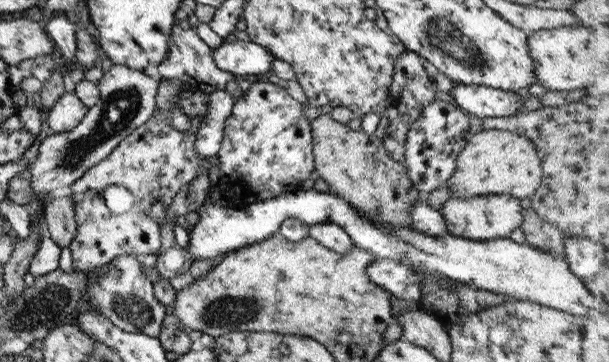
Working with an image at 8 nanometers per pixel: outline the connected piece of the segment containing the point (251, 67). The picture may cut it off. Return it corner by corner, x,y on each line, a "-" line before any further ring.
252,40
223,41
222,45
213,48
214,63
222,71
234,74
237,78
248,75
261,77
271,71
274,58
274,54

